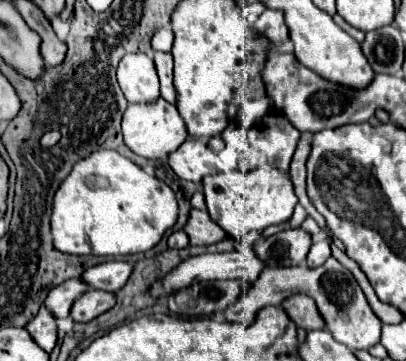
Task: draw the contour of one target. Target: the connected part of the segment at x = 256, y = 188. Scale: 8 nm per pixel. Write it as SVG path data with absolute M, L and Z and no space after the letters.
M224 142L224 148L220 152L216 152L218 156L218 172L216 174L208 174L206 178L202 178L202 182L198 182L202 187L210 218L232 238L242 238L252 230L266 230L268 226L274 224L282 224L286 220L290 220L294 206L298 204L298 198L294 194L292 188L292 180L288 176L288 172L282 172L278 168L272 168L267 161L262 161L262 153L250 145L248 150L244 150L242 154L238 154L234 148L228 148L228 144Z

